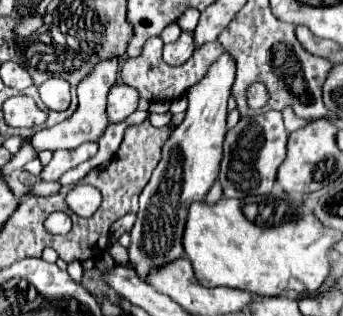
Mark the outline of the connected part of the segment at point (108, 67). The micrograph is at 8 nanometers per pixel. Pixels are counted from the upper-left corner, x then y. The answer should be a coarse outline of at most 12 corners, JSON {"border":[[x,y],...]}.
{"border":[[118,60],[100,62],[78,84],[78,110],[32,138],[36,154],[98,142]]}

